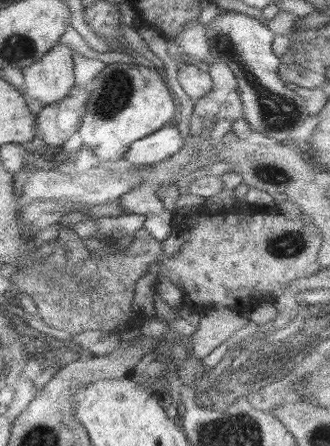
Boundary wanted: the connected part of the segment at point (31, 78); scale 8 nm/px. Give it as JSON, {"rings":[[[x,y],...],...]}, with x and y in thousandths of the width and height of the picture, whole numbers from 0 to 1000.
{"rings":[[[176,94],[136,123],[127,123],[121,135],[67,155],[82,197],[79,217],[115,224],[133,240],[176,229],[194,215],[206,215],[212,202],[227,193],[221,119],[224,114],[206,99]]]}

